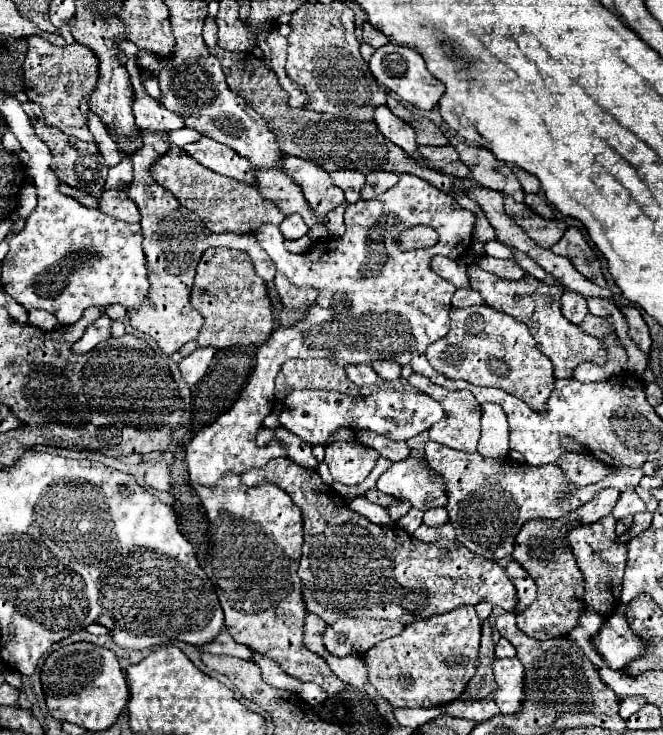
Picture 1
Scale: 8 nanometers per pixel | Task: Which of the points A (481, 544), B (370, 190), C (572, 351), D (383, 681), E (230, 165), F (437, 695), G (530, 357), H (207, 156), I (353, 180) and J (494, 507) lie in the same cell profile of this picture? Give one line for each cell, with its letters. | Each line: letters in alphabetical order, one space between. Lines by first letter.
A J
B
C
D F
E H
G
I

